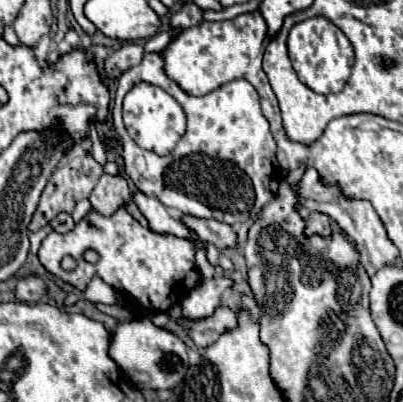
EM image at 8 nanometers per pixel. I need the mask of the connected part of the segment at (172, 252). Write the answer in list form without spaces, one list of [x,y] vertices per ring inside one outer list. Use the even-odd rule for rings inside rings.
[[[118,208],[112,216],[102,216],[96,210],[92,210],[76,228],[68,234],[50,232],[38,252],[38,258],[42,266],[60,278],[62,282],[68,282],[80,290],[86,290],[88,282],[94,274],[98,274],[106,284],[126,294],[130,304],[138,306],[134,308],[138,314],[152,314],[152,312],[166,312],[172,304],[182,302],[192,288],[200,282],[198,268],[194,264],[194,246],[188,240],[176,238],[176,236],[160,236],[148,228],[142,228],[126,208]],[[86,250],[96,250],[100,254],[98,264],[88,264],[84,260]],[[62,256],[72,256],[78,266],[72,272],[66,272],[60,268]]]

